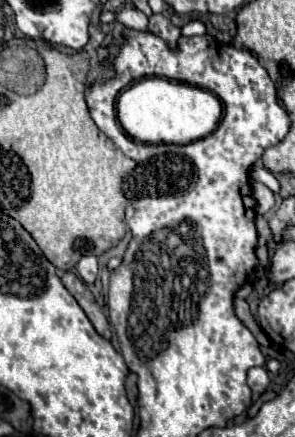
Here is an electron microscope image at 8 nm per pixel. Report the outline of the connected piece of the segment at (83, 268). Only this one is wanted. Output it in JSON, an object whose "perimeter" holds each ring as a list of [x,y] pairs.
{"perimeter":[[[84,255],[80,261],[78,261],[78,275],[90,285],[94,283],[96,275],[98,275],[98,257],[94,255]]]}

